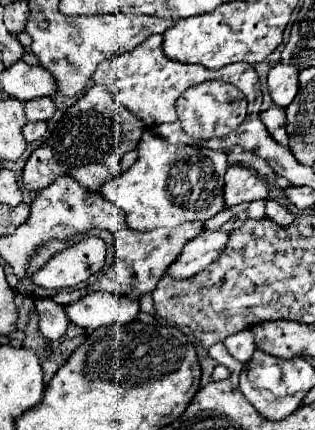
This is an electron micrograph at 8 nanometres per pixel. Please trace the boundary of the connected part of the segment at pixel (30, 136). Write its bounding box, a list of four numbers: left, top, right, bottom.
[22,122,46,142]

